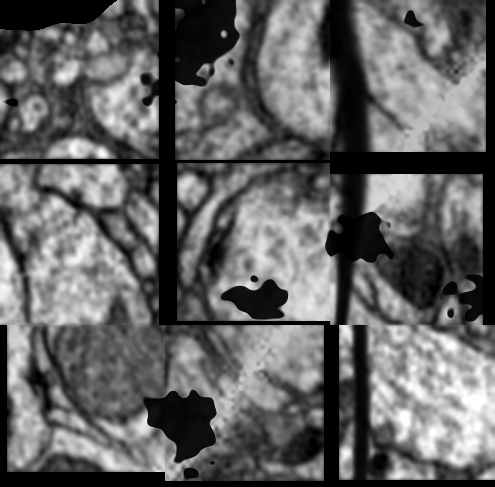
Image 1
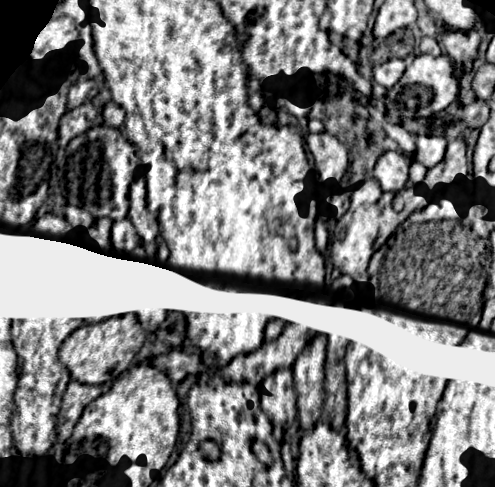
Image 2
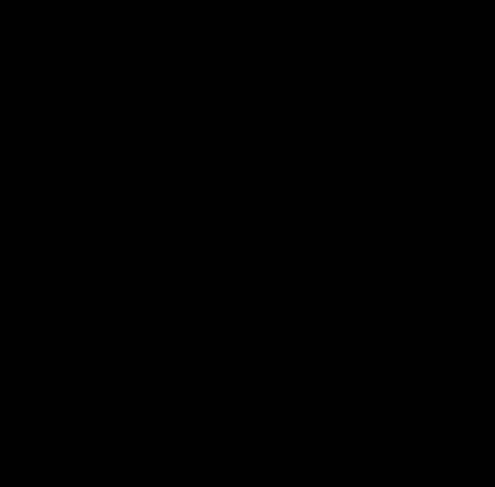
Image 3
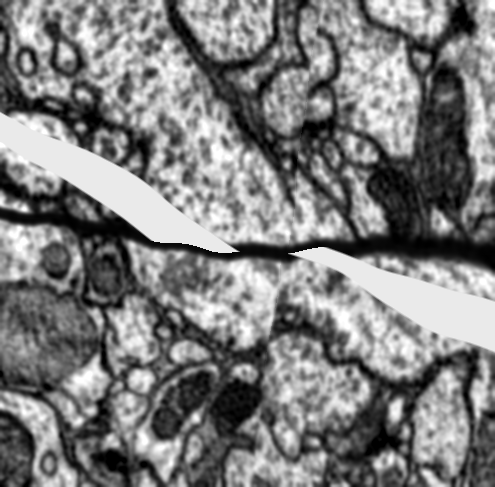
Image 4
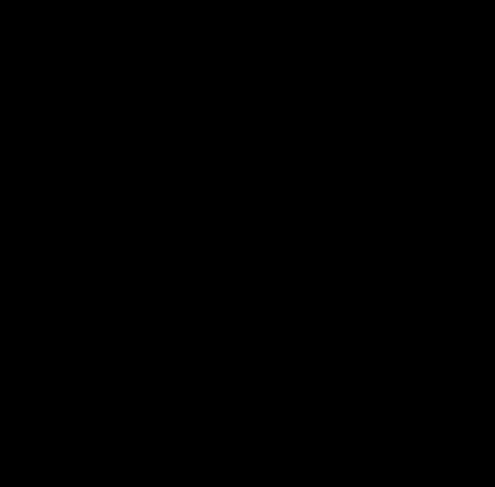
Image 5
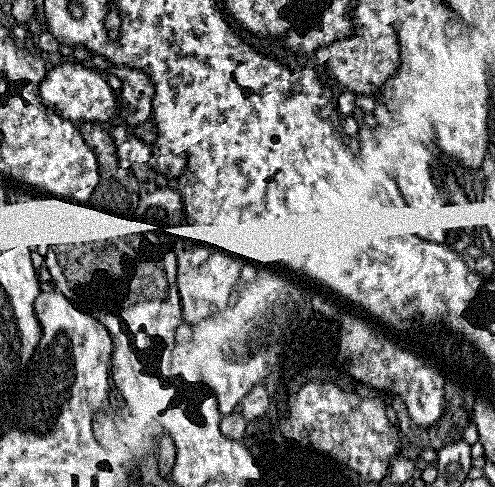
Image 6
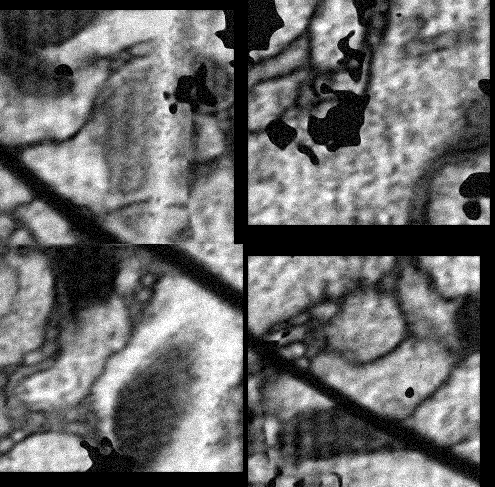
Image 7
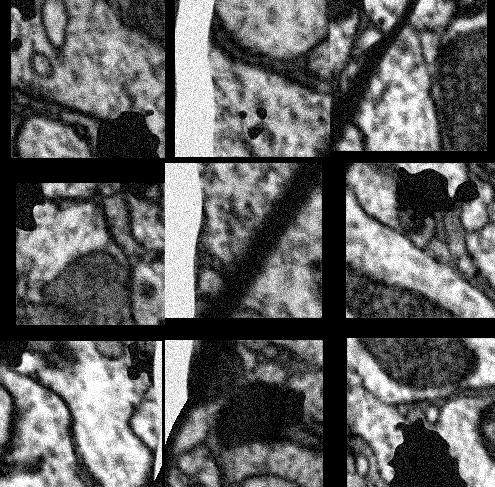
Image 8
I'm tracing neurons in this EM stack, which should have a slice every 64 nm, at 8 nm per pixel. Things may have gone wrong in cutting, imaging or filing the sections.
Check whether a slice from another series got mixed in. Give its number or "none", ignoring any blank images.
none

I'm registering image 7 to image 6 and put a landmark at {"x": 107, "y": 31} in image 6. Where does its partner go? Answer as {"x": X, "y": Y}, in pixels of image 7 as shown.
{"x": 405, "y": 46}

